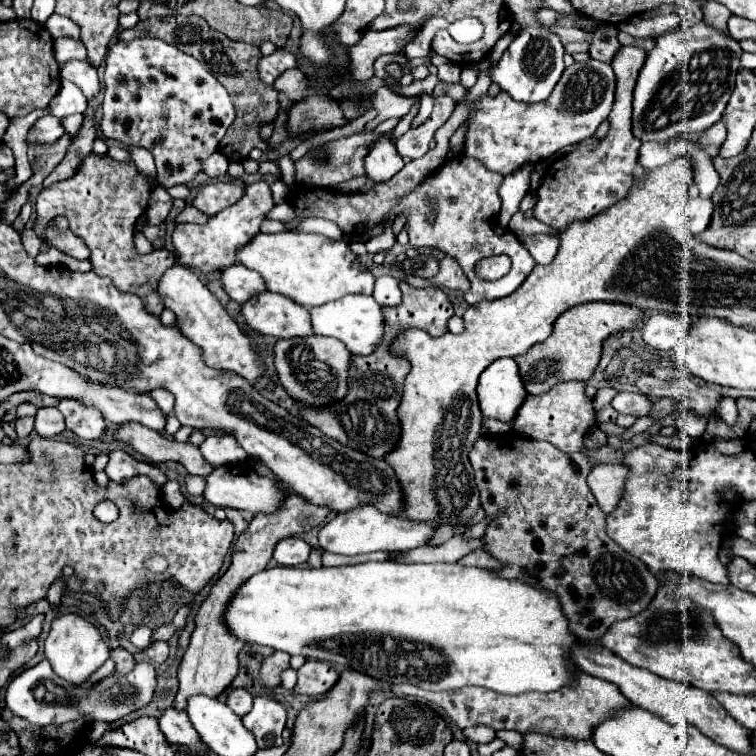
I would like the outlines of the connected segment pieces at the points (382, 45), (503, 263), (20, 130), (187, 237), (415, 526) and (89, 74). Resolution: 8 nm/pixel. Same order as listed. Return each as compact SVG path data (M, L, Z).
M397 26L389 30L367 30L361 42L349 48L349 78L369 80L373 74L373 62L383 54L397 54L415 38L415 26Z
M507 256L483 258L475 270L477 270L477 276L483 280L497 280L509 272L509 258Z
M33 110L33 112L27 114L25 118L15 118L15 120L11 120L3 142L13 150L17 162L29 162L29 160L27 160L27 132L29 132L31 124L35 124L37 118L43 118L43 116L47 116L47 114L49 114L47 110Z
M255 182L247 186L245 196L235 202L233 206L221 210L219 214L211 216L207 224L179 224L173 230L173 250L177 254L177 264L183 264L187 268L195 268L201 274L221 272L223 268L229 268L231 264L239 264L235 260L235 252L251 240L251 236L259 234L259 224L265 220L265 212L269 212L275 206L271 186L267 182Z
M357 506L349 512L337 514L331 522L327 522L319 532L319 546L333 554L343 556L355 556L355 554L367 554L377 550L387 552L407 552L413 548L419 548L427 544L435 534L435 526L427 522L415 522L409 518L395 518L379 512L375 506Z
M69 60L69 62L65 62L61 66L61 78L71 80L75 86L79 86L87 98L99 94L97 72L85 60Z

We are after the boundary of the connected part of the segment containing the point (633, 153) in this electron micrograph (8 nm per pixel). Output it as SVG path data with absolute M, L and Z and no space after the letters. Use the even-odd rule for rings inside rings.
M623 46L611 66L617 76L617 92L615 92L615 106L609 114L611 128L607 136L593 148L579 146L571 154L555 160L543 178L541 188L537 190L539 202L533 208L533 216L557 230L565 230L575 220L587 220L595 214L607 210L615 202L627 196L627 190L633 180L633 170L637 166L637 156L641 148L641 140L637 140L631 132L631 100L633 88L639 76L639 70L647 58L647 52L637 46Z

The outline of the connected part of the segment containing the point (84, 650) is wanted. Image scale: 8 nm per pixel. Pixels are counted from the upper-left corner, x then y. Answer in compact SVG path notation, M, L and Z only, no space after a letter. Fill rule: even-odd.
M65 614L53 620L51 632L45 640L45 656L51 662L53 670L63 680L73 682L73 684L83 684L99 666L105 664L105 660L109 658L109 648L103 642L99 630L91 622L87 622L85 618L77 614Z

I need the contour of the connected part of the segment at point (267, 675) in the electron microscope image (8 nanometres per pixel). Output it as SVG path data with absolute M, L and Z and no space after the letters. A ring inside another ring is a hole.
M273 652L261 664L261 680L267 688L275 688L281 682L281 672L289 668L289 654Z

